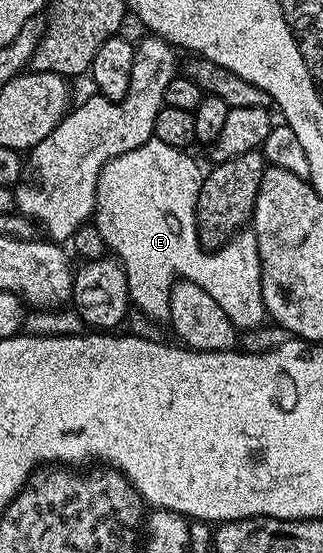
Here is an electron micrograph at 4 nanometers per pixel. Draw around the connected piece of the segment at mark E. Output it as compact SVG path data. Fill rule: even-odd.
M153 138L126 154L115 156L100 172L98 178L94 213L96 229L102 234L109 253L119 260L124 268L129 301L135 307L137 304L145 312L141 312L145 317L168 316L172 286L179 278L202 286L202 290L206 290L206 294L210 294L210 298L214 298L214 302L218 302L218 306L226 310L237 329L256 328L266 320L256 233L240 230L232 236L230 242L215 250L209 250L200 243L196 203L199 198L202 169L196 165L195 158L188 155L192 154L182 148L166 146L166 142Z

